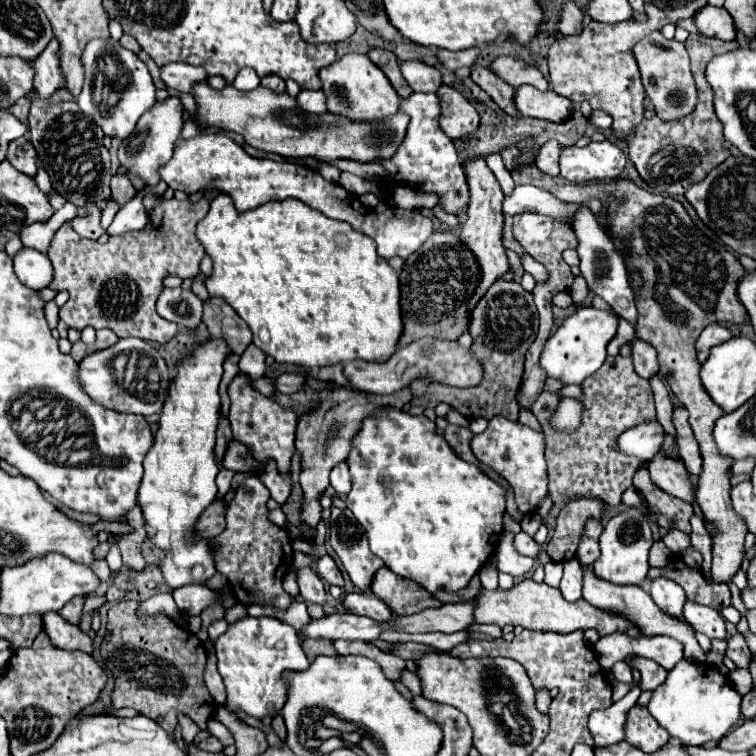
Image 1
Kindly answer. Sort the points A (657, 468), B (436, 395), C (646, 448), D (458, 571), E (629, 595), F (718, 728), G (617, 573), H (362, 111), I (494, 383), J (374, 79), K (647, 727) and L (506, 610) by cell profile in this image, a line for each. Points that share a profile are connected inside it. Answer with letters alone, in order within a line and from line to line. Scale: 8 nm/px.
A
B I
C
D
E
F
G
H J
K
L

